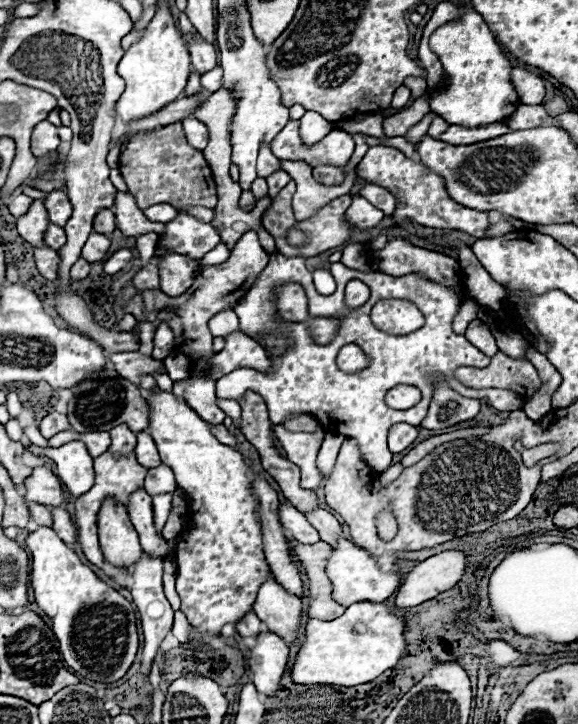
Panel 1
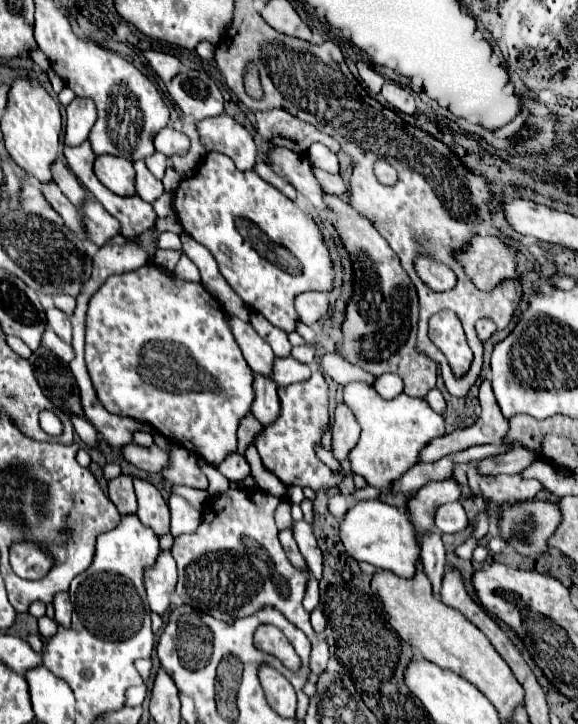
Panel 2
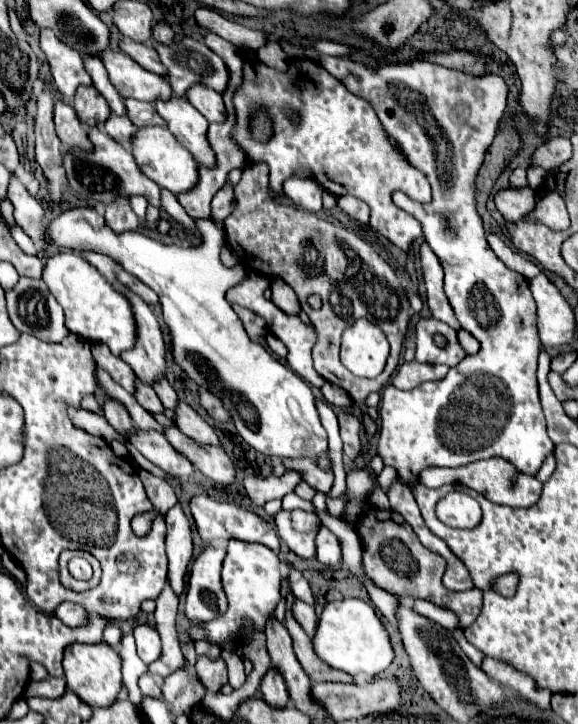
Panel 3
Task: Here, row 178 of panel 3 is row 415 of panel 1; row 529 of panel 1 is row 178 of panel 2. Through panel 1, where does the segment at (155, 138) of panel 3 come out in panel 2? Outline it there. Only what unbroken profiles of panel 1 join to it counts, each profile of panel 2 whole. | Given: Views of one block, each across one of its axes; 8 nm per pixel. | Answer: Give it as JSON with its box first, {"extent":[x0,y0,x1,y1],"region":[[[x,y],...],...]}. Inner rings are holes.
{"extent":[174,152,332,332],"region":[[[208,152],[198,168],[198,174],[182,180],[182,184],[174,192],[174,212],[184,232],[210,250],[210,254],[218,262],[220,274],[244,300],[244,304],[286,332],[292,332],[298,320],[298,314],[294,310],[296,294],[306,290],[328,292],[332,288],[332,264],[318,226],[308,220],[290,198],[264,182],[254,170],[238,170],[232,158],[220,152]]]}

